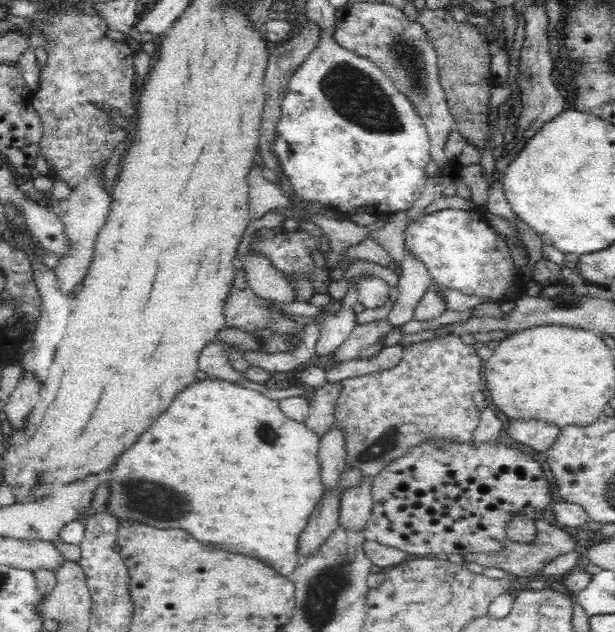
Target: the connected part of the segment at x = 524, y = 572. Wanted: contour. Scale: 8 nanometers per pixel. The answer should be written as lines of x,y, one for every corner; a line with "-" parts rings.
544,519
535,523
537,529
537,538
530,546
523,546
512,540
507,541
507,546
503,549
502,553
498,554
466,554
462,555
466,563
478,563
482,567
498,567
508,571
512,577
531,577
533,579
541,569
544,569
552,559
556,559
558,555
564,555
569,551
578,550
578,541
568,535
566,531
559,528
555,522
550,524
550,521

